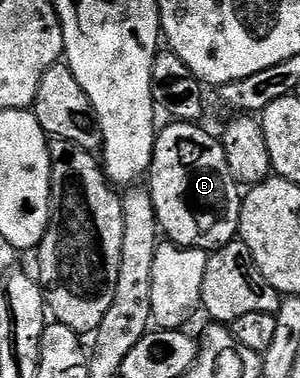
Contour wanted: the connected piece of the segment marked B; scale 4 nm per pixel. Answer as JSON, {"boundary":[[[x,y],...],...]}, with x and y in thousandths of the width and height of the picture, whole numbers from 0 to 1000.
{"boundary":[[[567,320],[560,331],[540,331],[523,347],[510,429],[490,463],[490,495],[513,534],[533,616],[597,653],[687,667],[727,661],[793,627],[807,495],[770,466],[770,444],[757,444],[757,413],[720,352],[693,354],[680,331],[640,323]]]}

